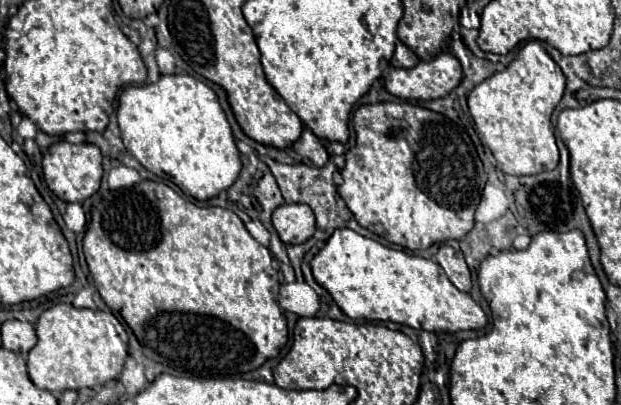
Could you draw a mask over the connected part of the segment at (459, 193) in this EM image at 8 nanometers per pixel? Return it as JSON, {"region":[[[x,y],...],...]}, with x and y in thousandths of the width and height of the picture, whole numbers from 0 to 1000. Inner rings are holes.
{"region":[[[610,252],[610,257],[585,257],[585,262],[578,262],[572,272],[572,281],[568,281],[568,316],[575,326],[575,356],[572,356],[572,365],[565,365],[556,380],[556,415],[549,420],[552,454],[543,459],[543,474],[556,494],[559,514],[568,523],[572,543],[585,563],[591,563],[594,573],[620,588],[623,598],[643,602],[643,607],[659,612],[659,617],[684,617],[694,602],[713,598],[713,593],[742,593],[749,578],[758,573],[758,563],[762,563],[762,528],[765,528],[768,504],[775,494],[775,474],[778,474],[784,430],[781,430],[778,400],[771,395],[758,341],[755,341],[755,331],[749,326],[746,311],[733,306],[729,296],[723,296],[720,286],[713,286],[707,277],[697,277],[697,272],[688,272],[681,262],[668,262],[668,257],[659,257],[659,252]]]}

